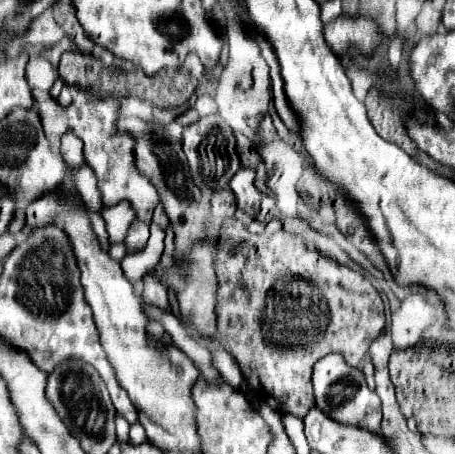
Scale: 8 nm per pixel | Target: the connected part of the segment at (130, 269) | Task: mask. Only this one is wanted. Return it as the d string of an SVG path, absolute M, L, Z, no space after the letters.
M151 224L151 236L149 236L147 246L143 250L133 252L133 254L127 254L123 258L121 268L125 272L125 278L131 284L139 282L145 276L145 272L159 262L159 258L163 254L163 238L165 238L163 228L157 226L157 224Z

